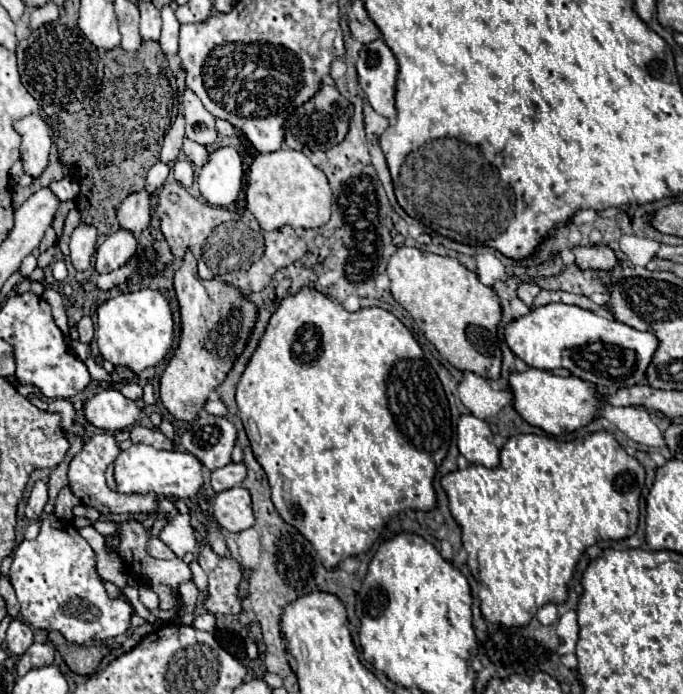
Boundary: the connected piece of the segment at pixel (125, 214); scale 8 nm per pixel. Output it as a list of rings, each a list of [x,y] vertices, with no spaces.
[[[146,188],[130,194],[118,210],[118,220],[122,228],[130,228],[134,234],[140,234],[152,220],[152,194]]]

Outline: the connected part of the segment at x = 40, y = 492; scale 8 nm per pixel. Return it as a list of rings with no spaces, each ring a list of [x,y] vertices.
[[[38,480],[34,484],[34,488],[32,488],[28,504],[26,504],[26,516],[28,516],[28,520],[40,520],[42,510],[46,506],[46,498],[48,498],[48,486],[46,486],[46,482]]]

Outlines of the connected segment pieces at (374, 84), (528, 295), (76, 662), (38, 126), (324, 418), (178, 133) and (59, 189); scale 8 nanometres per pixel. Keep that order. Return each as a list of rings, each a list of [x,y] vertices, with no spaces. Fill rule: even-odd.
[[[382,38],[366,44],[360,50],[356,70],[360,76],[360,86],[366,92],[370,106],[386,118],[396,116],[394,94],[396,94],[398,62]]]
[[[522,284],[520,288],[518,288],[518,298],[528,306],[528,308],[532,308],[534,306],[534,298],[536,298],[536,294],[540,292],[540,288],[538,286],[532,286],[532,284]]]
[[[50,632],[50,642],[62,654],[68,668],[76,674],[82,674],[82,676],[96,674],[102,658],[106,654],[106,648],[100,648],[100,646],[90,648],[90,646],[72,644],[60,632]]]
[[[34,114],[34,116],[26,116],[22,120],[18,120],[16,124],[18,132],[22,134],[22,164],[24,164],[24,172],[32,178],[42,176],[42,172],[48,166],[48,154],[52,148],[52,138],[48,132],[48,126],[44,124],[44,120]]]
[[[308,286],[294,294],[292,298],[284,298],[270,318],[264,338],[260,340],[252,360],[248,362],[238,388],[236,388],[236,402],[240,408],[240,418],[244,422],[246,434],[252,444],[252,452],[256,460],[262,464],[270,488],[272,488],[272,502],[278,514],[294,526],[316,550],[322,564],[334,570],[344,558],[356,556],[360,552],[368,552],[376,538],[382,534],[384,524],[404,512],[404,510],[432,510],[436,508],[436,492],[432,480],[436,476],[438,466],[448,454],[450,440],[452,440],[452,422],[450,422],[450,408],[444,394],[444,388],[430,366],[426,362],[420,344],[414,340],[410,330],[390,312],[382,308],[362,308],[360,312],[348,312],[340,302],[322,296],[320,292],[310,290]]]
[[[180,106],[180,112],[178,112],[178,116],[176,116],[172,128],[170,128],[168,134],[164,136],[160,160],[172,164],[172,160],[176,160],[176,156],[178,156],[178,152],[180,152],[182,140],[184,140],[184,108]]]
[[[64,178],[58,182],[50,184],[50,190],[64,202],[64,200],[74,200],[80,192],[80,185],[72,178]]]

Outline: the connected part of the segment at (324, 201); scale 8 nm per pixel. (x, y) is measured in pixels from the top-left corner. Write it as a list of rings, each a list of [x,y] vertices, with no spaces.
[[[280,148],[270,154],[258,154],[248,172],[246,206],[256,216],[262,230],[276,230],[282,226],[320,228],[330,220],[332,190],[326,174],[316,168],[310,158],[298,150]]]

